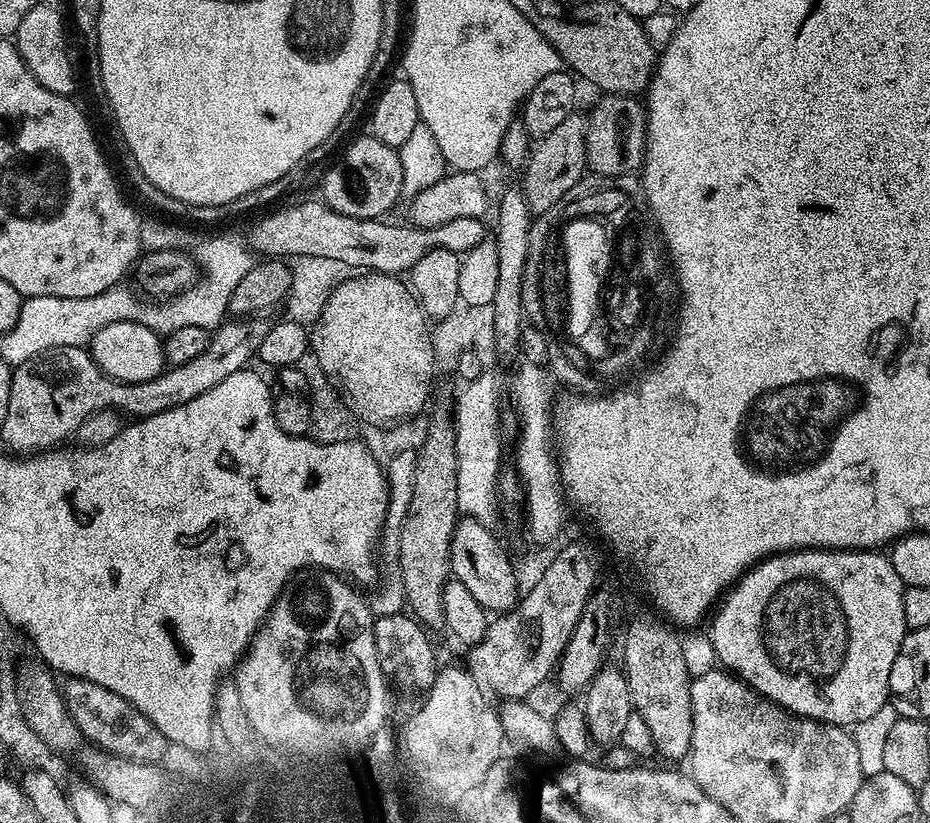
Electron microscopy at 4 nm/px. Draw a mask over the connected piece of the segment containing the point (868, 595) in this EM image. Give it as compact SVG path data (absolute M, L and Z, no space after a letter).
M799 548L797 552L777 552L748 569L711 613L716 659L755 692L797 716L853 727L889 701L890 670L909 631L902 618L905 587L891 559L880 550Z

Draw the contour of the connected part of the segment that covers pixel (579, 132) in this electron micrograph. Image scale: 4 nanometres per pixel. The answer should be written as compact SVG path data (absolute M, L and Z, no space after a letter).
M580 114L568 116L566 122L561 122L554 130L550 130L550 134L535 141L522 168L524 171L522 191L533 214L550 211L560 199L568 196L570 186L574 186L584 177L588 162L587 141L588 122Z

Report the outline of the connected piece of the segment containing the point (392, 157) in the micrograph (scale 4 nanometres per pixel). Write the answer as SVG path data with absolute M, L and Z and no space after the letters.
M365 134L360 136L344 152L344 165L341 168L332 168L324 176L323 203L329 204L338 214L346 214L350 218L366 218L367 220L379 220L387 217L387 212L396 204L396 199L401 199L404 191L404 179L402 178L402 162L397 149L386 146L378 137Z

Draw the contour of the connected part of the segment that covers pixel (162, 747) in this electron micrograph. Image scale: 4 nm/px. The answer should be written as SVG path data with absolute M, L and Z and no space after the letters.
M68 678L63 681L62 695L69 718L77 726L81 737L87 743L89 740L89 745L136 763L157 763L166 754L169 743L162 730L126 702L126 698L114 694L114 690L106 690L106 686L98 686L89 680Z

